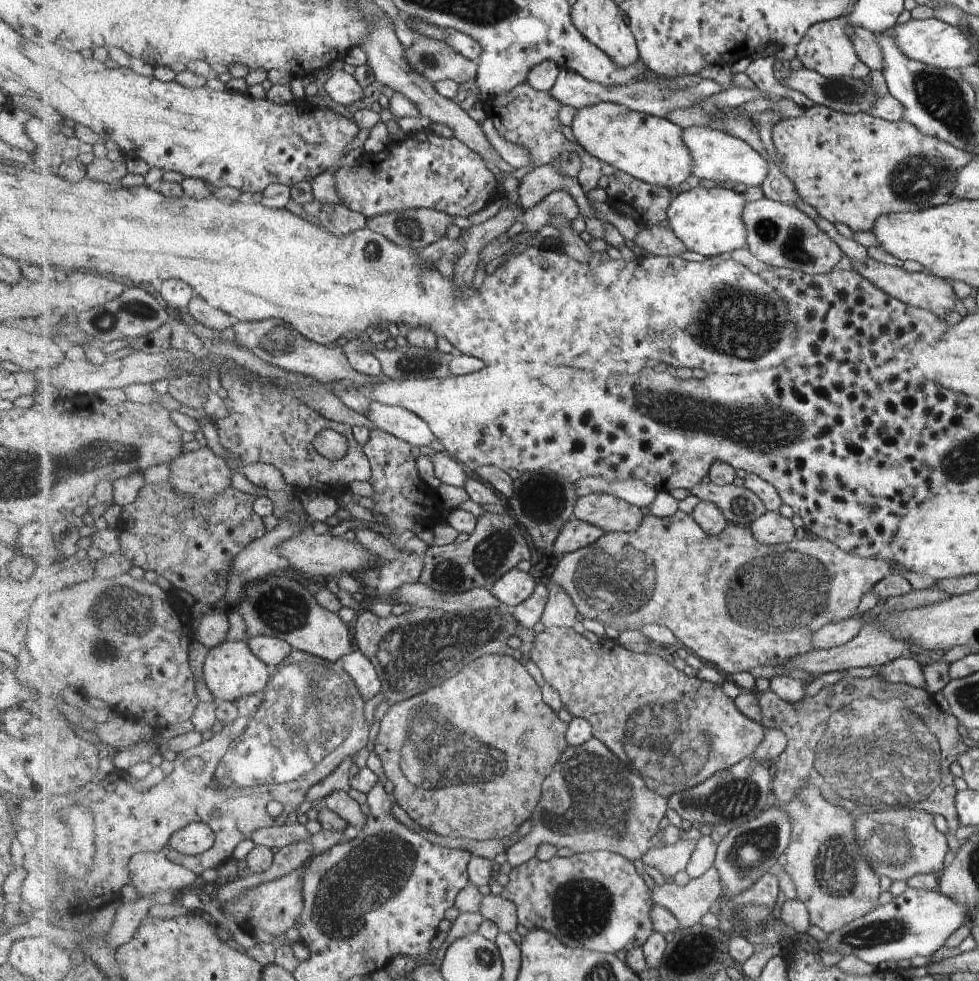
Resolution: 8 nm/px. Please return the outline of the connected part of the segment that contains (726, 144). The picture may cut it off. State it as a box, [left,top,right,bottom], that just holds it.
[684,125,769,186]

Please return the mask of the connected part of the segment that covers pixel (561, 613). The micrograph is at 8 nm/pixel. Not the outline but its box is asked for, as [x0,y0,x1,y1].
[542,580,577,629]

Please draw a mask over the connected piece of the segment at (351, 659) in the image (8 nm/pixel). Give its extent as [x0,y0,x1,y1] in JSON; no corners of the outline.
[341,649,384,702]

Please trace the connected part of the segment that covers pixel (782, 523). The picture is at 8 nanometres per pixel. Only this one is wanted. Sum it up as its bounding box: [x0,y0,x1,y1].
[750,511,795,546]

